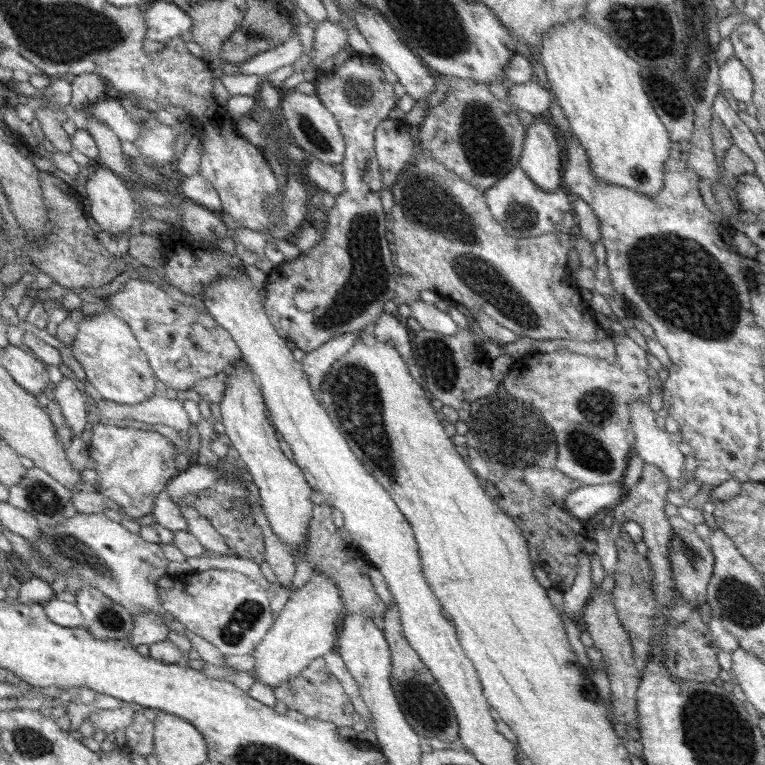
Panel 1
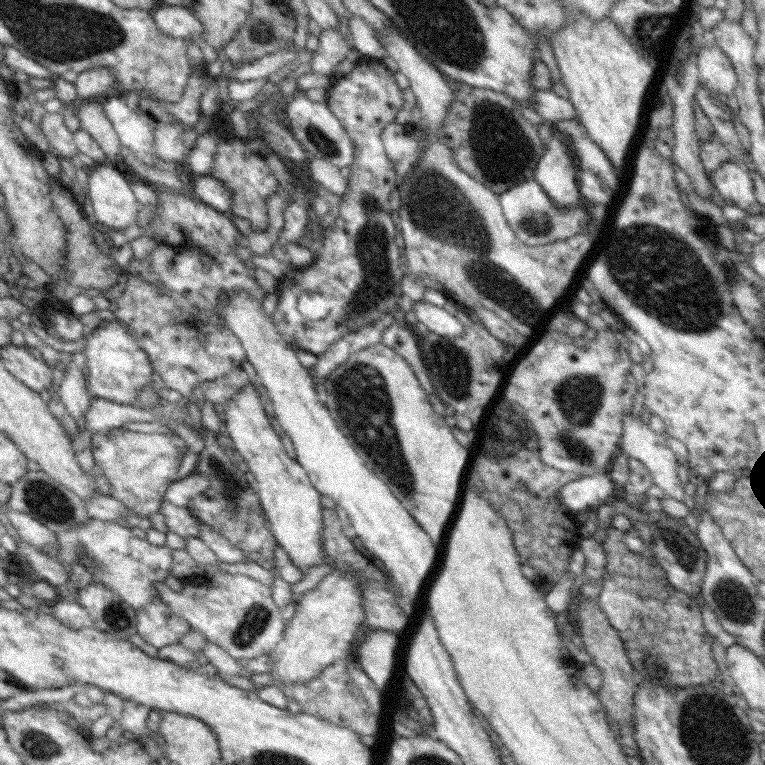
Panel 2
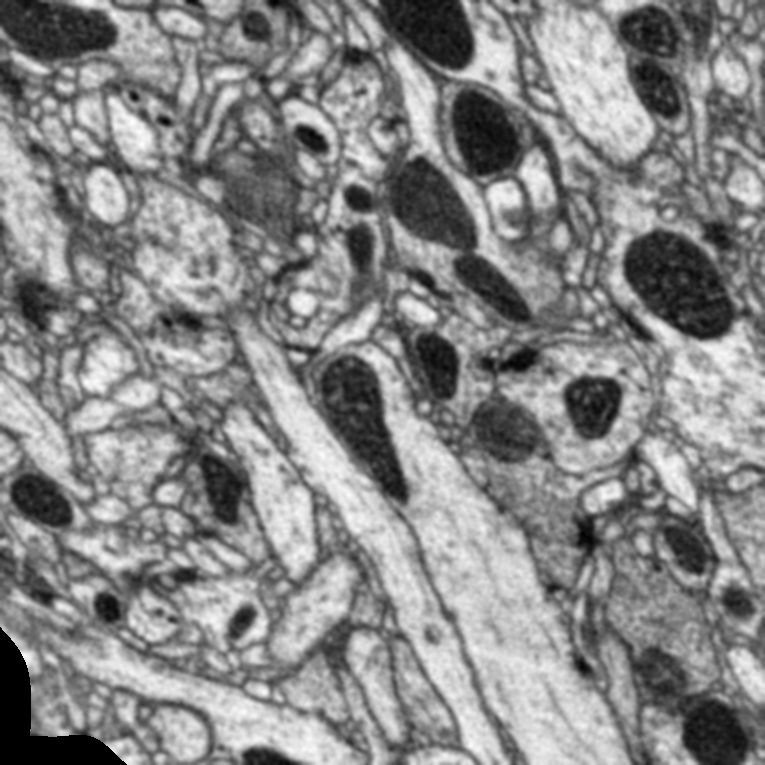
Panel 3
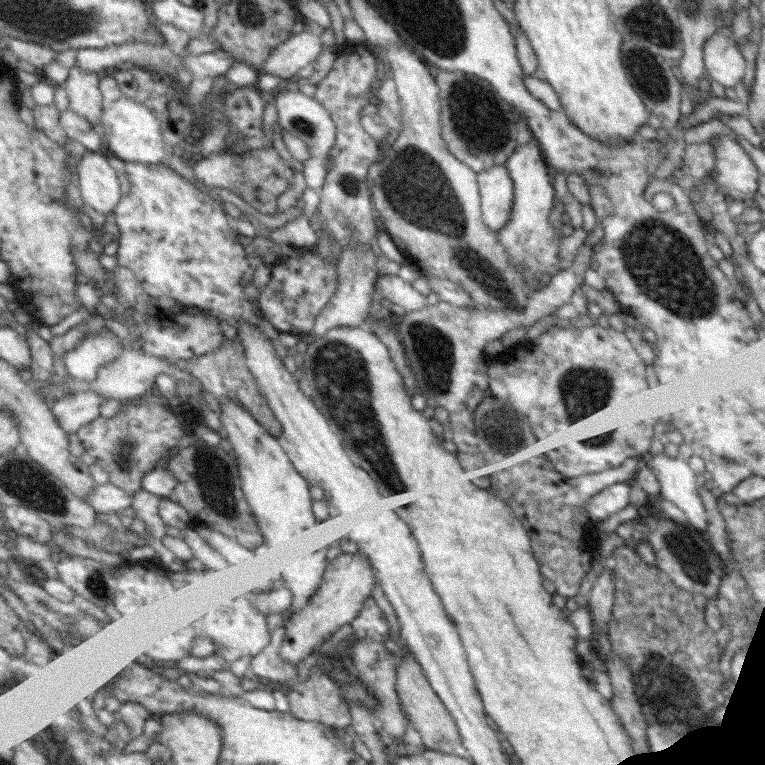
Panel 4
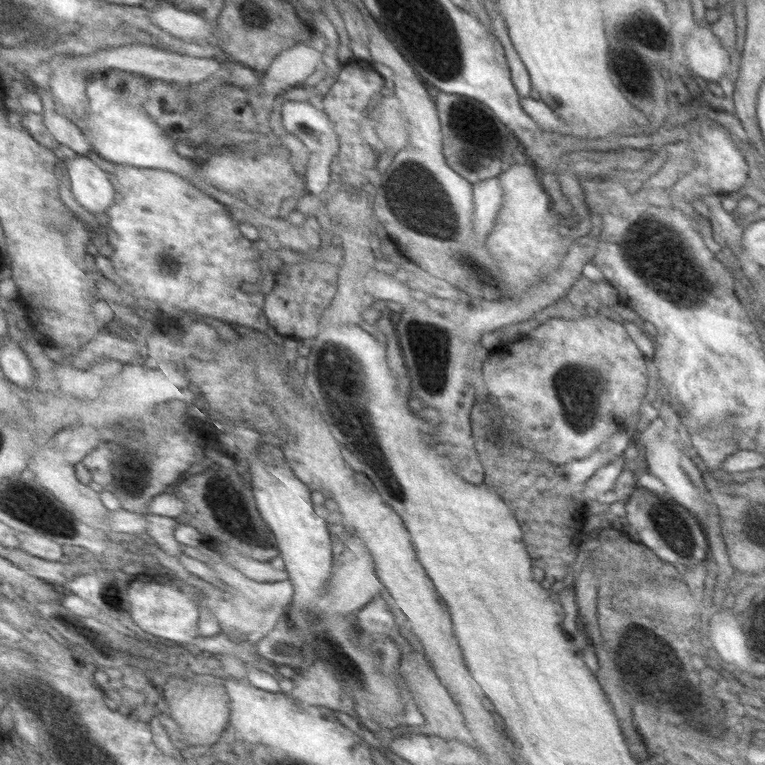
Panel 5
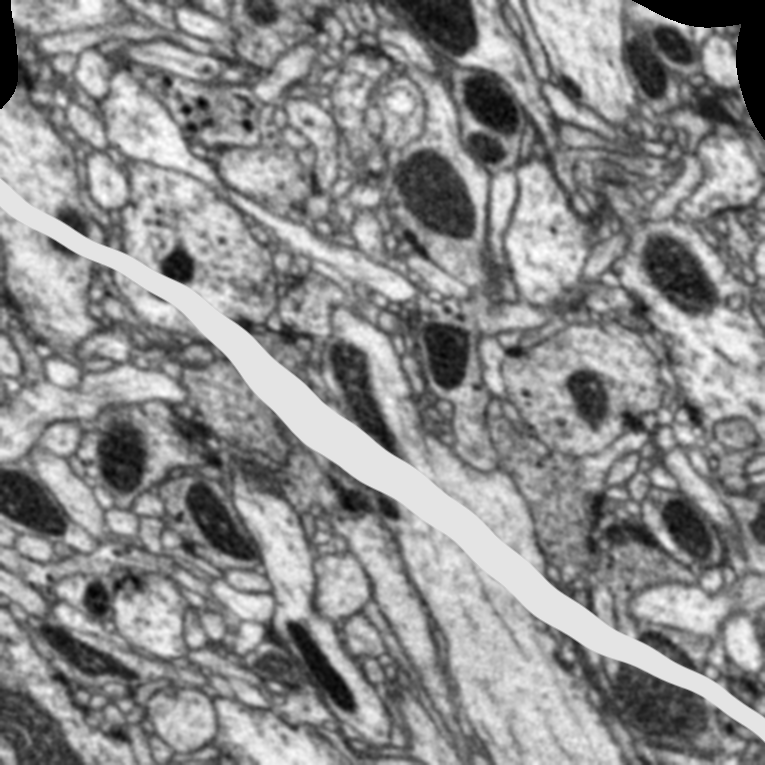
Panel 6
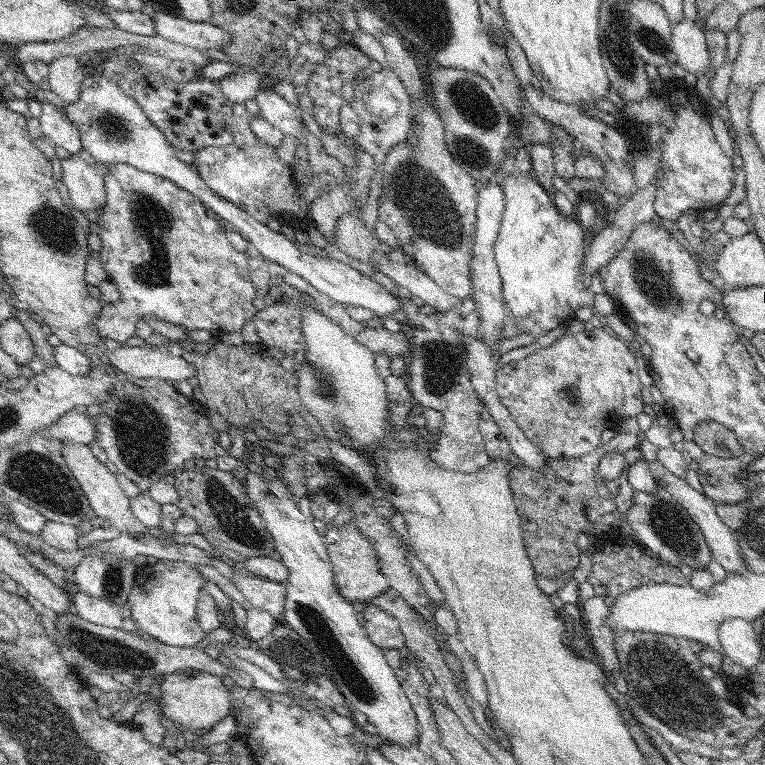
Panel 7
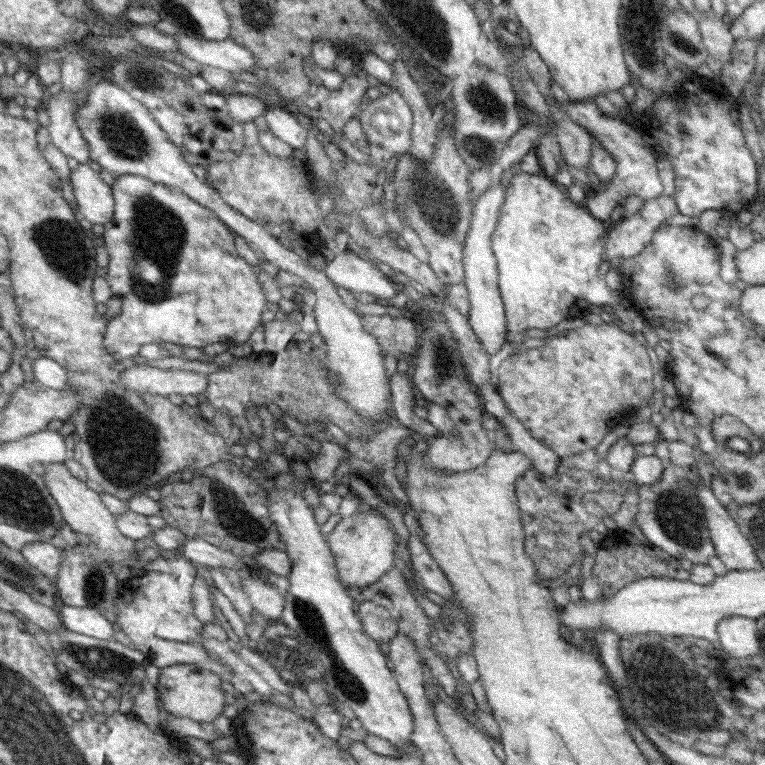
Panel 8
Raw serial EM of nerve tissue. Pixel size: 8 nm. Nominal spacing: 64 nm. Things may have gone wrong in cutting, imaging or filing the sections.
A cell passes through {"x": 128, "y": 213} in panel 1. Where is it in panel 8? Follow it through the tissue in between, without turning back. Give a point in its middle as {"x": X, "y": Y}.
{"x": 95, "y": 199}

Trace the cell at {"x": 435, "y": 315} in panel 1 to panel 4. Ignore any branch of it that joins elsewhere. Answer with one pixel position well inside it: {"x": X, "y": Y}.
{"x": 399, "y": 293}

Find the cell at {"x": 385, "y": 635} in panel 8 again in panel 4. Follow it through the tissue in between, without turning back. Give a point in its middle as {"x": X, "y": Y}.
{"x": 369, "y": 625}

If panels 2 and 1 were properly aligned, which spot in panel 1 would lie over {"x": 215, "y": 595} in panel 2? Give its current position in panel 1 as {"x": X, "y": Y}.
{"x": 207, "y": 592}

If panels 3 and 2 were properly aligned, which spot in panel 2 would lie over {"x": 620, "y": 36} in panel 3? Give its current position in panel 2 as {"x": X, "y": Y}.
{"x": 639, "y": 44}

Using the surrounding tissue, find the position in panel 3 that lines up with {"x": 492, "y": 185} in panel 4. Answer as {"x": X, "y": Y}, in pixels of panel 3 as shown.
{"x": 498, "y": 197}

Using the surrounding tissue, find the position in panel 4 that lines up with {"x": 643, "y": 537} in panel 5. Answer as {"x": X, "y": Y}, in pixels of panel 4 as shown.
{"x": 656, "y": 559}

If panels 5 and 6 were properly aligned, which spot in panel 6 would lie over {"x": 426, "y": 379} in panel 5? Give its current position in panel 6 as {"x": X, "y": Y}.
{"x": 442, "y": 375}

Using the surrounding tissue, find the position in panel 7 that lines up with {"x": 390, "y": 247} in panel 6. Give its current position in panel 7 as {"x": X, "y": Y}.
{"x": 378, "y": 261}

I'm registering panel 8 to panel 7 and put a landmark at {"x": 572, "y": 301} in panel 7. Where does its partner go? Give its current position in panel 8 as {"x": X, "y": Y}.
{"x": 580, "y": 294}

